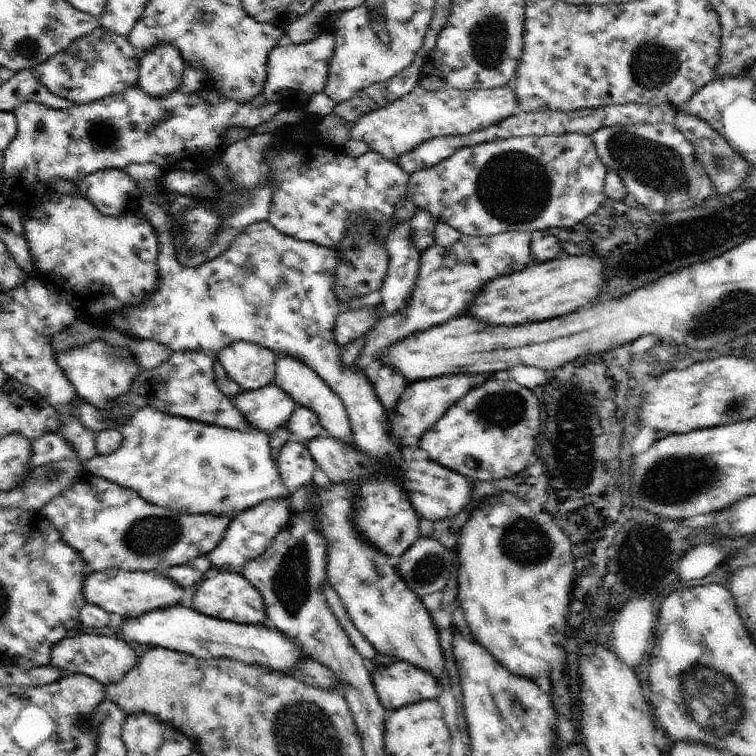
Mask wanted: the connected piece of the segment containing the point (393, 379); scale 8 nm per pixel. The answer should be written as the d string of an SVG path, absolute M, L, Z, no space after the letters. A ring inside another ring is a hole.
M381 366L373 387L377 398L384 405L388 415L395 414L396 402L407 386L408 382L404 380L402 374L396 374L394 370L390 370L390 366Z

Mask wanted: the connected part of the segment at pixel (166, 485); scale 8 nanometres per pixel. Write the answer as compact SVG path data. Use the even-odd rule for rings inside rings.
M144 406L117 428L122 435L120 448L108 456L96 455L81 463L84 472L115 482L136 491L146 502L187 515L214 514L236 516L264 500L284 500L292 491L284 486L277 464L272 460L270 435L260 431L230 430L204 424L181 416L164 414L152 406Z

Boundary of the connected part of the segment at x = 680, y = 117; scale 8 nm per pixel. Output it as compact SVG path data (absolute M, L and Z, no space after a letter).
M676 108L676 118L674 118L673 127L679 130L685 138L691 142L693 146L696 162L700 162L713 181L713 190L718 192L719 196L730 194L730 190L740 188L742 184L746 184L748 175L754 168L745 158L742 158L726 139L712 128L708 126L702 118L692 116L692 114L684 114L681 109Z

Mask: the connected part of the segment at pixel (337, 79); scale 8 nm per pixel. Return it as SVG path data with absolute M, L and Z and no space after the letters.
M360 5L355 9L341 11L340 16L332 24L331 30L336 36L336 48L334 48L332 62L328 66L328 82L323 93L336 105L354 98L360 90L374 83L381 83L392 78L402 70L402 66L406 66L402 64L404 58L394 58L388 45L385 45L376 33L372 32L371 19L369 8Z

